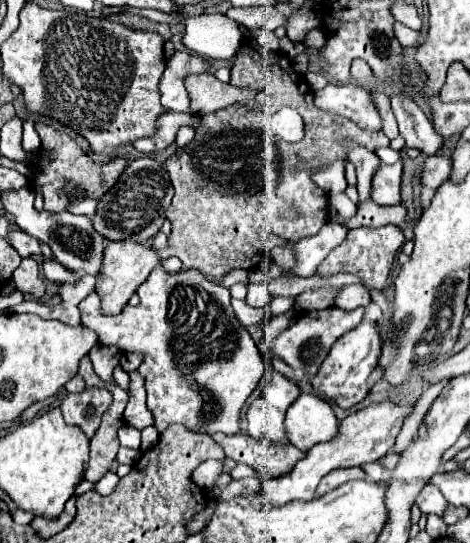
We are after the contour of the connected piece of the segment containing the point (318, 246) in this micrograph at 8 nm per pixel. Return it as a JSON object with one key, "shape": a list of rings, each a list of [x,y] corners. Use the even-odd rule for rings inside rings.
{"shape":[[[328,220],[320,232],[312,238],[302,238],[296,242],[296,254],[298,254],[298,264],[292,268],[292,274],[298,276],[312,276],[318,264],[336,248],[344,242],[348,234],[348,228],[338,222],[338,220]]]}

